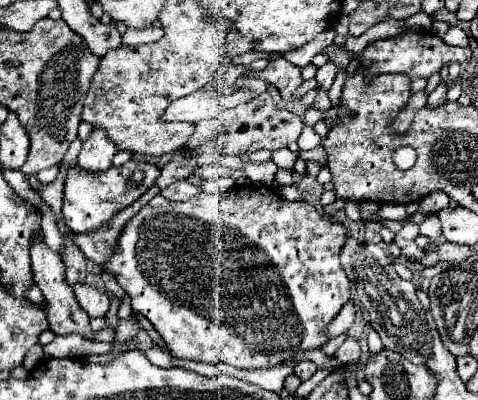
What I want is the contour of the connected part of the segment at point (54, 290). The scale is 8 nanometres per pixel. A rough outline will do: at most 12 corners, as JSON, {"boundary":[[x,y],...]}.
{"boundary":[[43,237],[31,241],[31,269],[49,303],[55,335],[91,339],[89,315],[65,281],[65,263]]}

